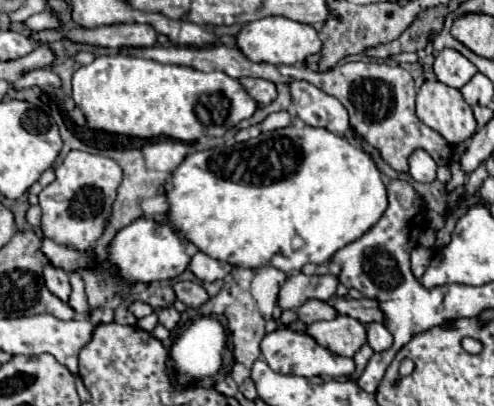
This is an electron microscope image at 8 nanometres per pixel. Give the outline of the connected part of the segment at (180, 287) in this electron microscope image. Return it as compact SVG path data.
M177 282L173 288L175 288L177 298L189 308L199 308L199 306L203 306L209 300L209 294L205 292L205 288L201 284Z

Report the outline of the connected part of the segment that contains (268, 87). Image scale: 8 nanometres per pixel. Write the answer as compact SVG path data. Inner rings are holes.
M241 78L239 82L247 90L247 94L261 106L265 106L277 98L277 90L275 90L273 82L267 82L261 78Z

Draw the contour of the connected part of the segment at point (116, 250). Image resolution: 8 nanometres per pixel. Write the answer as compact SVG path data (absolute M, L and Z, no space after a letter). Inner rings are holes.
M139 218L115 234L107 246L107 260L127 284L151 284L177 278L191 258L185 252L185 242L171 224Z

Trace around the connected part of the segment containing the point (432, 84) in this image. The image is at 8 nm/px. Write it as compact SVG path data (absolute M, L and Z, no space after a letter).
M425 80L423 86L417 92L417 116L423 124L437 130L449 144L463 144L475 134L477 122L473 118L471 106L463 100L461 92L457 88L451 88L439 80Z

